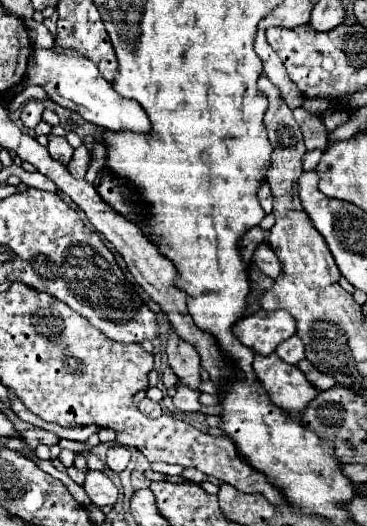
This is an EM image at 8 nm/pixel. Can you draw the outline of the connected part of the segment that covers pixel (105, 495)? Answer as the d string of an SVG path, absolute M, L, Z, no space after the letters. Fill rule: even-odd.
M88 472L86 482L84 482L84 490L92 502L114 504L118 500L118 488L102 472Z

